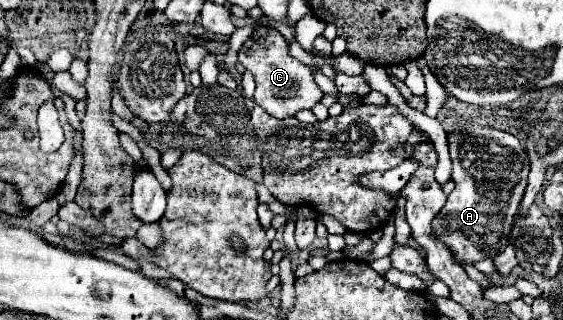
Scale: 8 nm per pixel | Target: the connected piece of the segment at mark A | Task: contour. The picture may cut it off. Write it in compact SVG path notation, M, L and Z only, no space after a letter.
M456 122L452 130L448 130L448 146L452 158L452 182L456 188L450 192L444 210L434 218L432 228L434 234L454 250L456 262L476 262L480 258L494 258L508 246L508 234L512 230L512 222L520 208L524 188L528 184L530 162L526 150L520 146L520 140L512 134L506 134L498 128L480 126L480 124L466 124Z

